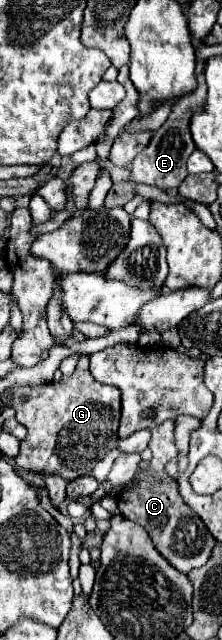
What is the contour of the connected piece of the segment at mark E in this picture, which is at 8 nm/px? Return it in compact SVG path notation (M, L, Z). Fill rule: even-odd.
M204 72L198 76L198 88L190 94L180 98L174 106L172 112L168 116L168 120L154 132L150 144L136 156L136 160L132 162L130 168L130 178L128 182L122 184L114 184L104 200L104 208L116 208L116 206L124 206L126 202L130 202L134 196L138 196L134 184L148 184L148 186L156 186L160 190L170 190L170 188L178 188L182 184L182 180L186 178L186 160L188 156L196 150L194 140L190 136L190 118L198 112L204 110L206 106L206 82L204 82Z

